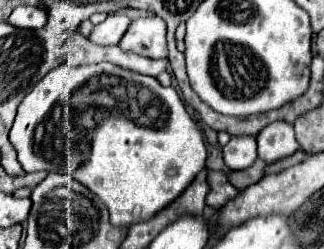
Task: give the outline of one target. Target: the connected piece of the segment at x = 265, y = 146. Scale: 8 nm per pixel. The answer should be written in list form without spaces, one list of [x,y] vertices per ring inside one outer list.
[[[290,123],[266,125],[266,129],[260,131],[260,135],[256,137],[256,143],[258,143],[258,157],[264,159],[266,163],[276,163],[300,149]]]

